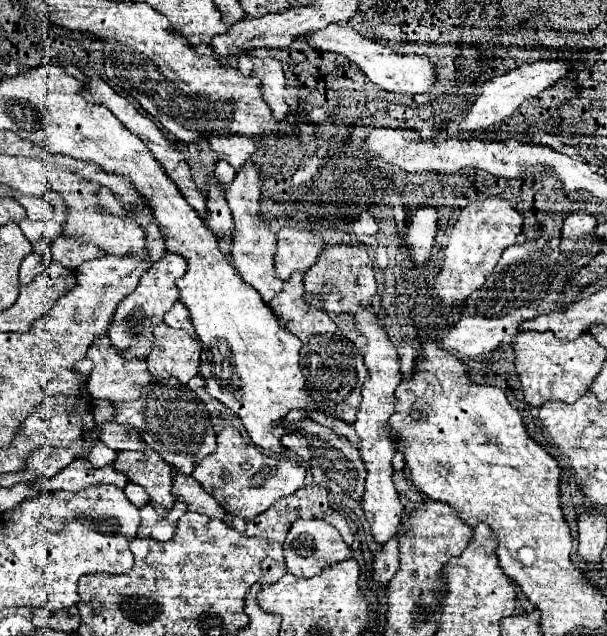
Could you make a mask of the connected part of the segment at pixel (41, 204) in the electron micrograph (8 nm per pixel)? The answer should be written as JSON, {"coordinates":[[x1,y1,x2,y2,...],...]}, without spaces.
{"coordinates":[[22,196,20,198,20,204,26,208,30,220,44,220,44,222,48,222,54,216,54,208,46,200,42,200,42,198]]}

